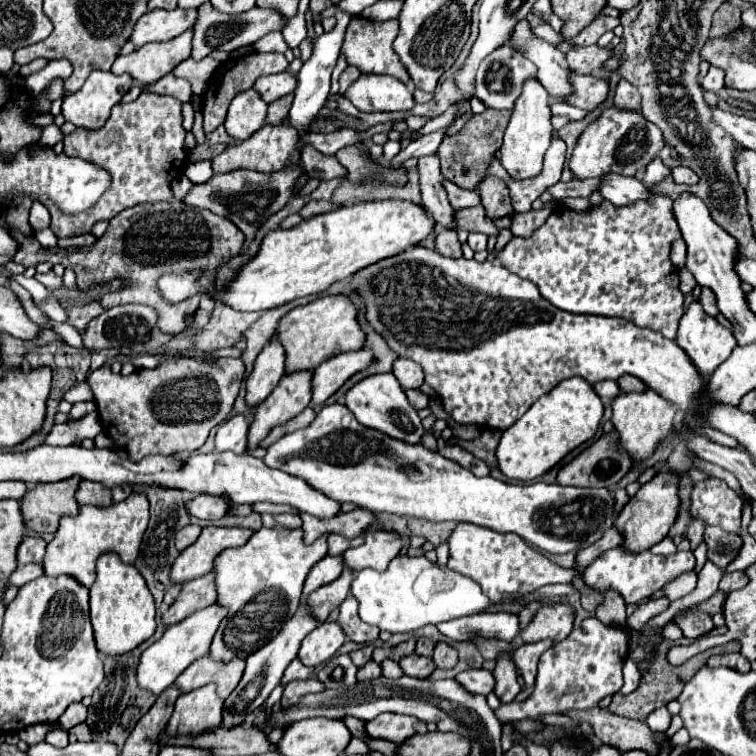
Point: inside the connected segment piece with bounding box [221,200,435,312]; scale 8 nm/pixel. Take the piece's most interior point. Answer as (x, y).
(307, 259)

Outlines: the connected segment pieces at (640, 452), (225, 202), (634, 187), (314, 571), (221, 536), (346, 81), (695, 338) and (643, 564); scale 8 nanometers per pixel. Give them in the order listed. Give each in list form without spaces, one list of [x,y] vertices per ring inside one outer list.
[[[647,390],[647,392],[629,392],[629,394],[621,394],[613,400],[613,426],[615,432],[619,434],[619,442],[621,448],[633,458],[633,462],[645,462],[649,460],[659,442],[665,438],[665,434],[671,432],[673,428],[673,420],[677,416],[677,406],[667,402],[665,398],[661,398],[657,392]]]
[[[291,166],[291,170],[281,170],[277,174],[261,174],[255,170],[233,170],[227,174],[215,174],[203,184],[195,184],[189,194],[183,198],[185,204],[211,210],[217,216],[225,216],[233,220],[239,230],[245,234],[243,248],[247,250],[259,230],[259,226],[271,218],[275,212],[279,212],[287,200],[293,196],[293,186],[301,174],[301,166]]]
[[[605,174],[599,178],[599,194],[605,200],[615,202],[615,206],[627,206],[635,200],[647,198],[649,190],[641,184],[635,176],[621,176],[621,174]]]
[[[327,554],[323,560],[319,560],[311,568],[311,572],[309,572],[307,580],[305,580],[305,586],[303,586],[303,594],[309,596],[317,588],[335,582],[341,576],[341,572],[343,572],[343,568],[341,568],[341,556],[329,556]]]
[[[205,526],[201,536],[185,548],[171,566],[169,580],[173,584],[189,582],[197,576],[209,574],[213,570],[213,560],[225,548],[239,548],[251,538],[251,530],[247,528],[219,528]]]
[[[347,66],[347,68],[343,70],[343,74],[339,76],[339,94],[341,94],[341,96],[343,96],[345,90],[349,88],[349,84],[359,78],[359,74],[361,74],[361,70],[359,70],[357,66]]]
[[[695,298],[687,308],[685,308],[685,314],[681,318],[681,326],[679,326],[679,334],[677,334],[677,340],[675,340],[691,358],[691,362],[701,370],[701,374],[709,376],[719,364],[723,364],[729,354],[733,352],[733,348],[737,346],[737,340],[733,336],[733,332],[729,328],[725,328],[723,324],[717,322],[717,318],[705,314],[699,298]]]
[[[613,548],[613,550],[607,550],[605,554],[601,554],[591,566],[585,568],[583,582],[595,590],[605,590],[605,588],[617,590],[625,598],[627,604],[631,604],[631,602],[639,604],[641,600],[649,598],[653,592],[661,590],[661,586],[667,580],[671,580],[687,570],[693,570],[693,568],[695,568],[693,552],[677,552],[673,556],[655,556],[649,550],[631,554],[623,548]]]

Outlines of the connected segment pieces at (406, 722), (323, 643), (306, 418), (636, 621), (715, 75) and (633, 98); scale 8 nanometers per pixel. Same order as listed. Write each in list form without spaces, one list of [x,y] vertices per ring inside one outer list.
[[[381,714],[375,720],[369,720],[365,730],[371,738],[385,738],[395,744],[405,742],[409,736],[413,736],[417,718],[403,716],[403,714]]]
[[[321,622],[301,644],[299,658],[307,666],[319,666],[335,656],[335,652],[345,644],[347,636],[339,622]]]
[[[305,408],[305,410],[303,410],[299,416],[295,416],[293,420],[289,420],[289,422],[277,426],[275,430],[271,430],[269,436],[261,442],[261,446],[267,448],[269,444],[277,442],[277,440],[279,440],[281,436],[285,436],[285,434],[291,434],[291,432],[297,432],[297,430],[305,430],[313,420],[315,420],[315,410],[313,410],[313,408]]]
[[[667,596],[641,602],[641,606],[637,606],[637,610],[627,618],[627,626],[633,628],[633,630],[637,630],[637,632],[641,632],[641,630],[645,628],[645,624],[647,624],[653,616],[665,612],[665,610],[669,608],[669,604],[671,604],[671,602],[669,602]]]
[[[711,66],[709,72],[707,72],[707,76],[701,82],[701,86],[705,90],[711,90],[715,94],[723,88],[723,84],[725,84],[725,70],[723,68],[717,68],[717,66]]]
[[[621,78],[615,88],[615,104],[621,108],[627,108],[627,110],[631,110],[631,108],[639,110],[639,102],[641,102],[641,96],[637,94],[637,90],[625,78]]]

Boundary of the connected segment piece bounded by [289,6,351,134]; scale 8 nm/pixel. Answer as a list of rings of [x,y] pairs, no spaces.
[[[335,6],[323,10],[323,16],[335,16],[337,24],[335,24],[335,28],[331,32],[325,32],[323,36],[317,38],[311,58],[303,64],[303,68],[297,74],[297,82],[299,84],[297,84],[297,90],[295,90],[295,98],[293,98],[293,106],[291,106],[291,112],[289,112],[289,120],[291,120],[291,126],[295,126],[299,130],[299,134],[309,132],[309,122],[313,122],[315,114],[321,110],[321,106],[325,104],[325,100],[329,96],[331,72],[333,72],[335,64],[337,64],[337,58],[339,58],[339,52],[341,52],[341,46],[343,46],[343,38],[345,38],[345,28],[347,28],[347,24],[351,20],[351,14],[345,14],[345,12],[337,10]]]

